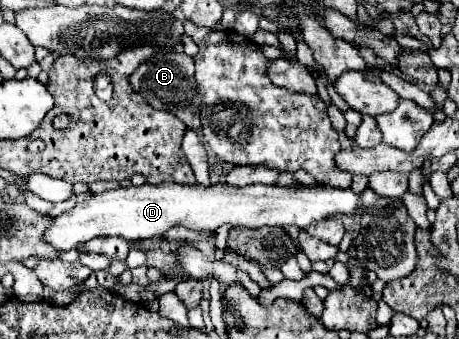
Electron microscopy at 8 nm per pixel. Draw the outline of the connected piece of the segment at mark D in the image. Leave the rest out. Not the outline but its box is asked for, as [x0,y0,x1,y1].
[43,182,359,252]

